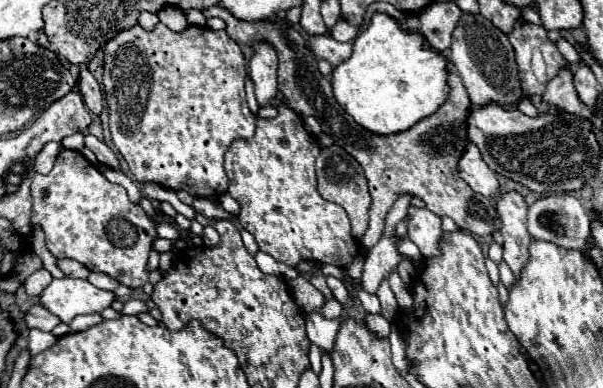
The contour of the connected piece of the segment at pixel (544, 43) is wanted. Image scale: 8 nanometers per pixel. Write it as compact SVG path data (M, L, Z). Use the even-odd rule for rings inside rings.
M520 19L520 21L516 21L508 39L516 49L516 63L520 67L520 79L522 79L524 95L526 97L542 95L546 89L546 83L540 83L532 71L534 49L538 49L542 53L548 79L552 79L560 71L560 67L566 65L566 59L560 55L556 45L546 37L546 29L542 25L532 25L532 23Z

